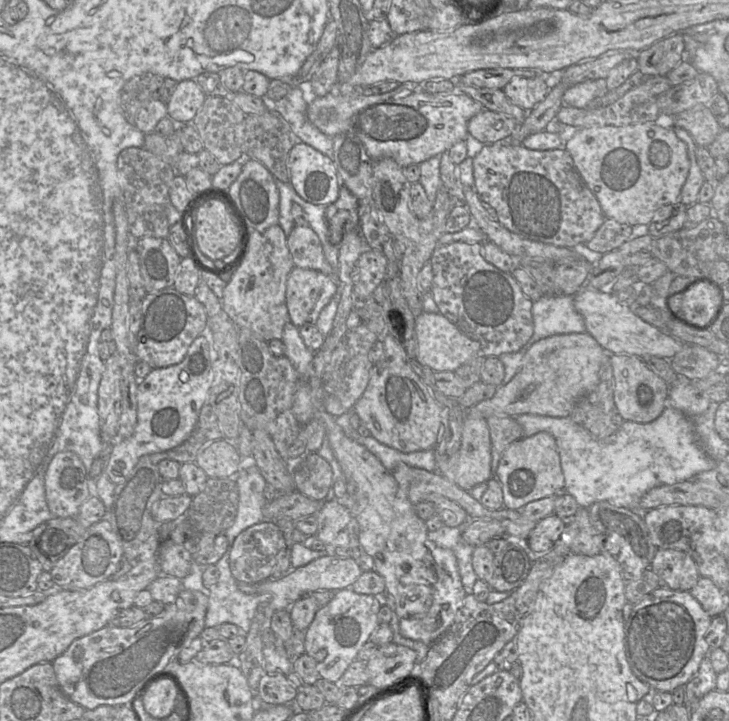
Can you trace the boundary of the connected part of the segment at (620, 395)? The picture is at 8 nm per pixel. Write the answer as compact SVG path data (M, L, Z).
M610 354L614 379L614 402L624 419L636 423L650 423L668 405L669 385L651 371L640 357L629 354Z

